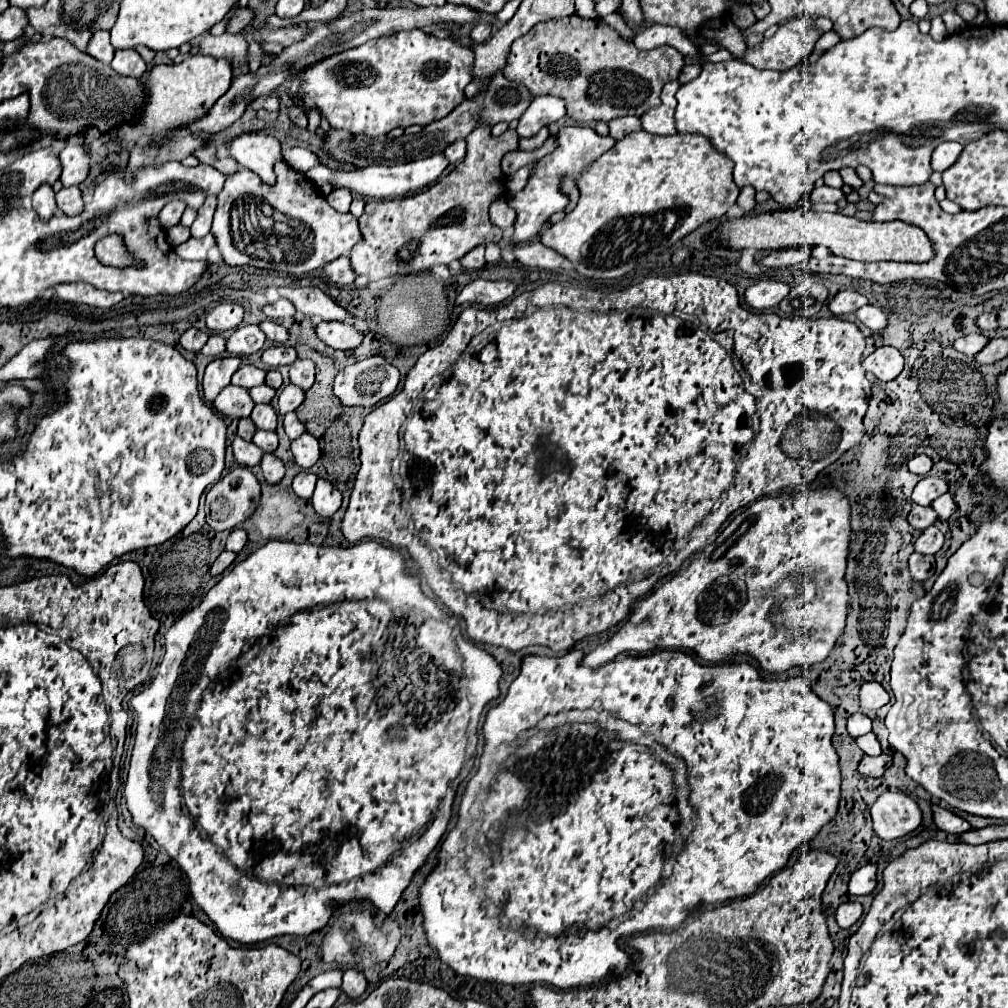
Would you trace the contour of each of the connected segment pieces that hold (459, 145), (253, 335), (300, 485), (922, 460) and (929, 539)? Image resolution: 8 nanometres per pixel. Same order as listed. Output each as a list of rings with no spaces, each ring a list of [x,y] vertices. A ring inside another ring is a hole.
[[[459,139],[459,141],[451,143],[451,145],[445,149],[445,155],[447,155],[447,159],[449,159],[451,163],[457,163],[457,161],[461,161],[461,159],[465,157],[465,149],[467,149],[465,139]]]
[[[245,325],[237,327],[235,333],[227,339],[227,355],[231,357],[247,357],[251,353],[257,353],[265,345],[265,333],[257,325]]]
[[[301,471],[295,479],[293,479],[293,491],[297,497],[301,499],[311,499],[313,495],[313,489],[315,489],[315,481],[317,477],[309,471]]]
[[[917,455],[909,461],[909,471],[915,475],[921,475],[921,477],[927,475],[931,467],[933,467],[933,461],[927,455]]]
[[[931,525],[915,541],[915,551],[917,553],[937,553],[943,547],[943,539],[945,539],[945,535],[935,525]]]

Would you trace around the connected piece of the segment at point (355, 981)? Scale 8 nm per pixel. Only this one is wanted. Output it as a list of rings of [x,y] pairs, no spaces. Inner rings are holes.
[[[349,969],[343,973],[343,985],[341,985],[341,991],[351,997],[351,999],[359,999],[367,989],[367,979],[361,971],[357,969]]]

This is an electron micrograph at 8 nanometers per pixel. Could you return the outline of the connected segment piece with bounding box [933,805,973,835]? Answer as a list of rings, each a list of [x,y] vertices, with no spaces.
[[[933,807],[933,819],[937,823],[937,827],[945,833],[953,833],[953,835],[961,835],[961,833],[967,833],[971,831],[973,827],[959,815],[955,815],[953,811],[949,809],[943,809],[943,807]]]

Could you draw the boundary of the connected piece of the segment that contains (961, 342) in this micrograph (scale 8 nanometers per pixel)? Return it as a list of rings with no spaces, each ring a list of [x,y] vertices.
[[[969,333],[969,335],[961,337],[961,339],[957,339],[953,343],[953,347],[957,351],[969,355],[969,357],[975,357],[987,343],[989,343],[989,337],[987,335],[983,335],[983,333]]]

